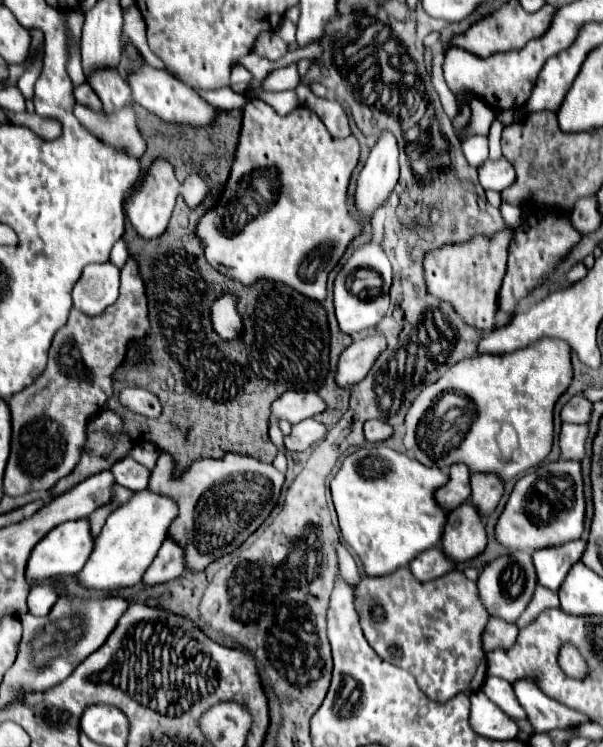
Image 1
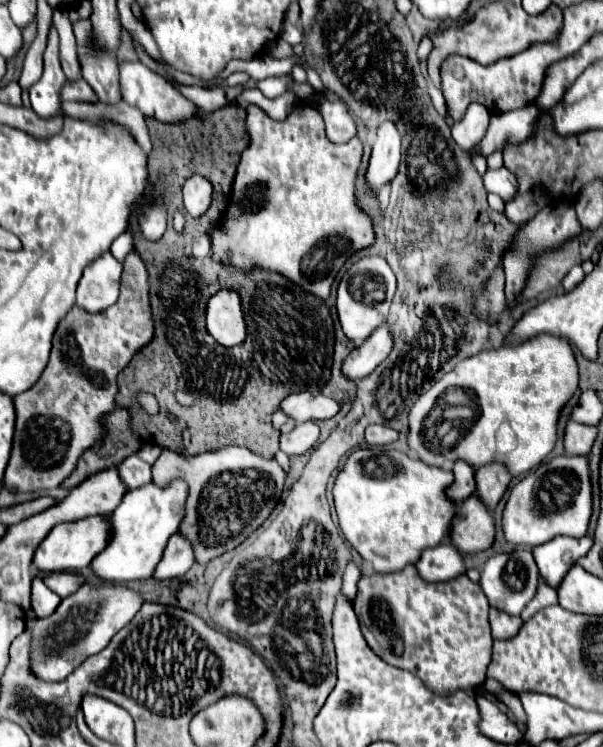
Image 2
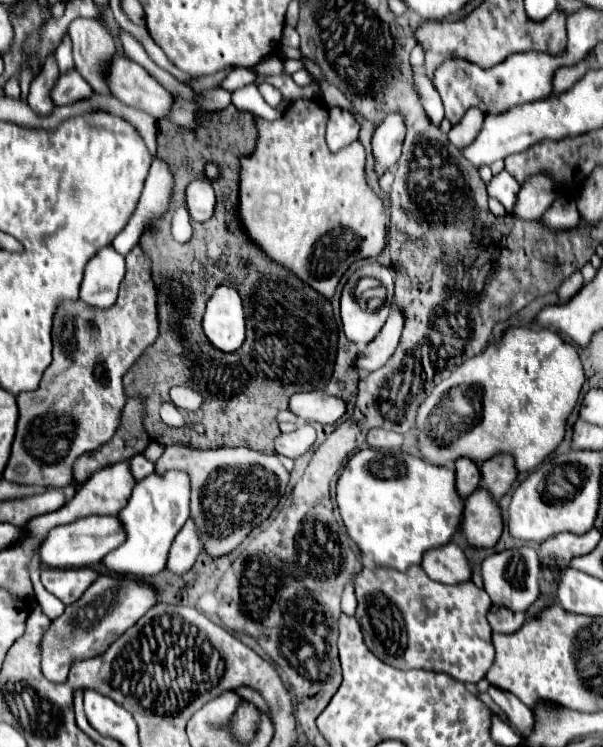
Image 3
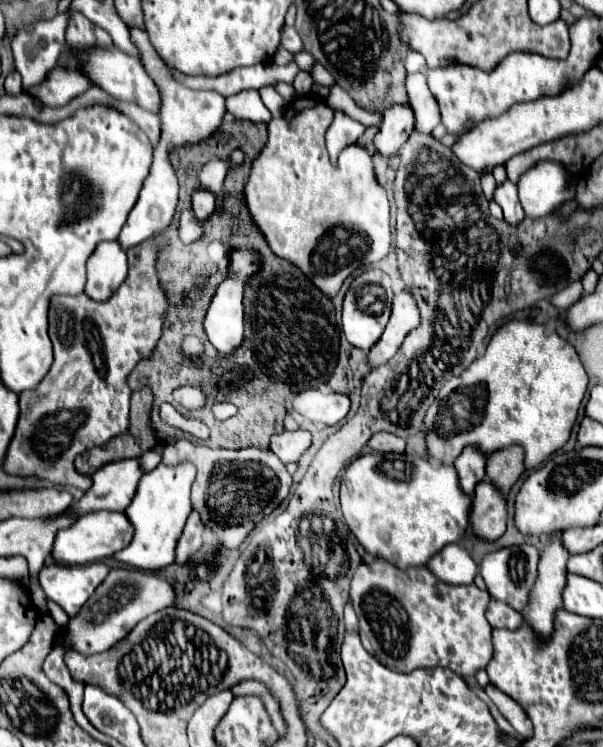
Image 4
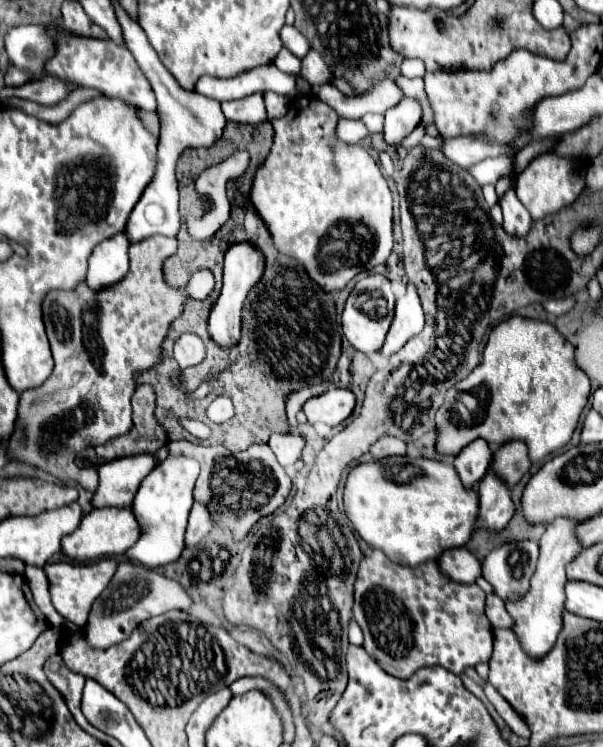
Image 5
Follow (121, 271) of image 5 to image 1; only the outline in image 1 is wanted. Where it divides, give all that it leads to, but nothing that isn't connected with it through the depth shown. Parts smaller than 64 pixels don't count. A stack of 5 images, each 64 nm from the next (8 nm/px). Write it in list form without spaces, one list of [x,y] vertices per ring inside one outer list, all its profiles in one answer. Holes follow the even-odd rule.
[[[108,260],[102,264],[88,264],[72,290],[74,308],[88,316],[98,316],[118,300],[120,270]]]

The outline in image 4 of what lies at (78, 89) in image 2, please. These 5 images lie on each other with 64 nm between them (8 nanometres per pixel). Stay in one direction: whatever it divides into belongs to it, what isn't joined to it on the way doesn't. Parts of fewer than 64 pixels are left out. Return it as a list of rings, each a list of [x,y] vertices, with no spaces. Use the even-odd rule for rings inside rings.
[[[56,66],[54,70],[48,72],[44,82],[30,86],[26,90],[26,94],[40,100],[40,104],[44,104],[44,106],[64,106],[72,98],[86,92],[88,88],[90,88],[90,84],[88,84],[88,80],[84,80],[82,74],[78,74],[76,70],[66,72],[64,68]]]

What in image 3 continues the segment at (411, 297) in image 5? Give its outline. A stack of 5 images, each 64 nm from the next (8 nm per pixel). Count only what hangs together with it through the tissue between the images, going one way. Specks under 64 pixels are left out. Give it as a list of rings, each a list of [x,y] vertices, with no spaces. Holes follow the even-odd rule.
[[[392,306],[392,312],[388,316],[388,322],[384,324],[384,328],[380,330],[380,334],[366,346],[366,350],[356,358],[356,366],[360,370],[376,370],[382,364],[386,364],[392,356],[392,352],[396,350],[400,336],[402,336],[402,328],[404,328],[404,310],[400,306]]]

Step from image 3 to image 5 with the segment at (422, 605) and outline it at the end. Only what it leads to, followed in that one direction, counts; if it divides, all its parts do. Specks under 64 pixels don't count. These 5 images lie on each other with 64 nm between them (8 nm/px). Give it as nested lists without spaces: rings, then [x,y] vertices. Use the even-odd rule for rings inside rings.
[[[372,550],[360,562],[354,594],[354,618],[364,634],[364,650],[390,676],[406,680],[426,666],[442,666],[460,676],[466,668],[476,666],[478,662],[488,662],[492,656],[492,626],[484,614],[484,600],[486,594],[478,584],[454,582],[440,572],[434,560],[410,568],[394,564],[380,550]]]

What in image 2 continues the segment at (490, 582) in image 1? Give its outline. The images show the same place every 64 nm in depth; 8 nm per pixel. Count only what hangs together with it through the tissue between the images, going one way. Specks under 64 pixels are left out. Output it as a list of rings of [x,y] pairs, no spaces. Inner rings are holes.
[[[522,550],[522,556],[520,556],[520,552],[512,552],[512,554],[496,554],[496,556],[488,558],[488,562],[484,564],[482,576],[480,576],[480,584],[482,584],[482,590],[486,592],[492,608],[518,616],[526,608],[526,604],[534,598],[536,588],[538,588],[538,576],[540,574],[538,574],[538,566],[534,562],[532,552]],[[504,564],[506,564],[506,582],[504,582]]]

